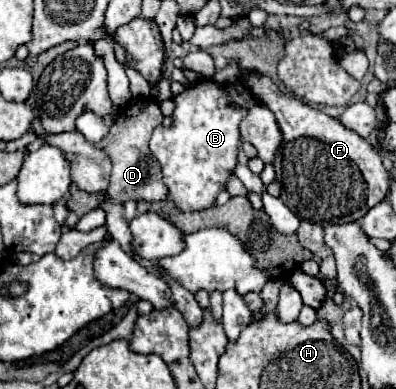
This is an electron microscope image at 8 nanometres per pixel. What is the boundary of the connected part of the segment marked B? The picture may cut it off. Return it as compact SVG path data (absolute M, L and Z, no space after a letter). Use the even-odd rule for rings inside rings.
M198 80L192 86L186 86L174 98L172 124L168 128L156 128L150 138L150 152L162 168L162 182L168 188L168 198L174 202L176 210L194 212L208 210L216 204L216 196L226 190L226 182L234 174L238 164L238 144L240 144L240 122L248 114L248 108L236 106L226 88L216 80Z

